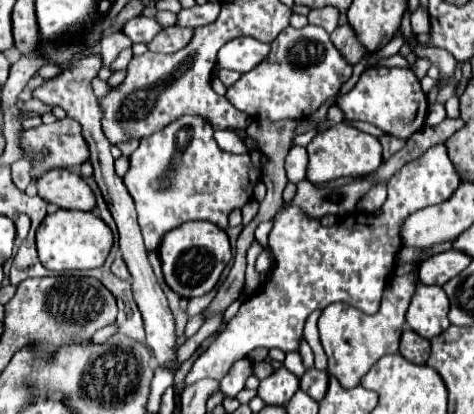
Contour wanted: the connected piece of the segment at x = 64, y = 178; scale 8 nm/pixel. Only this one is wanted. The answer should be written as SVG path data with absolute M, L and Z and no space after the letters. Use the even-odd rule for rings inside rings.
M67 168L47 170L35 180L39 196L59 208L67 210L93 210L95 196L79 174Z

